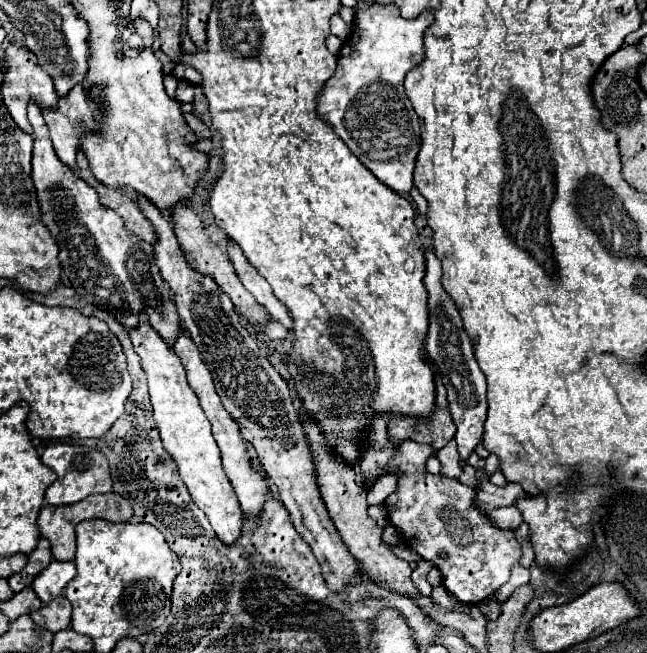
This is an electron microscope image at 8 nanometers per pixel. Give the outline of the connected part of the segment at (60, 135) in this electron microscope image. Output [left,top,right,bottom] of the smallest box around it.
[41,86,99,176]

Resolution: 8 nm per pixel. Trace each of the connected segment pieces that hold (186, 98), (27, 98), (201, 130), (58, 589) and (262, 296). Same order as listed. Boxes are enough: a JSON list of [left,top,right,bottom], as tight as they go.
[[177,80,193,102],[3,44,57,134],[185,114,213,138],[33,560,77,604],[227,240,291,330]]

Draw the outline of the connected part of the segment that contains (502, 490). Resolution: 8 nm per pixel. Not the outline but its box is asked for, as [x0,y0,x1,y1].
[475,476,527,514]

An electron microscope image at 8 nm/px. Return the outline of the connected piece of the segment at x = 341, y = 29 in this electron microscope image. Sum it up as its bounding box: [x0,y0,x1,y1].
[330,15,352,42]

